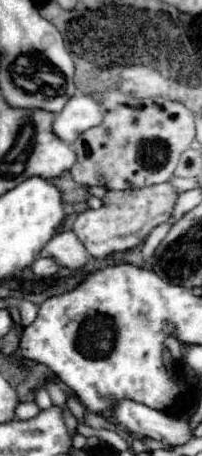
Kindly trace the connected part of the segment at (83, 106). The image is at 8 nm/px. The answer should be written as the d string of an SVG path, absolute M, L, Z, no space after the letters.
M71 97L63 111L55 117L53 133L65 143L73 143L81 133L99 123L101 111L93 97Z

